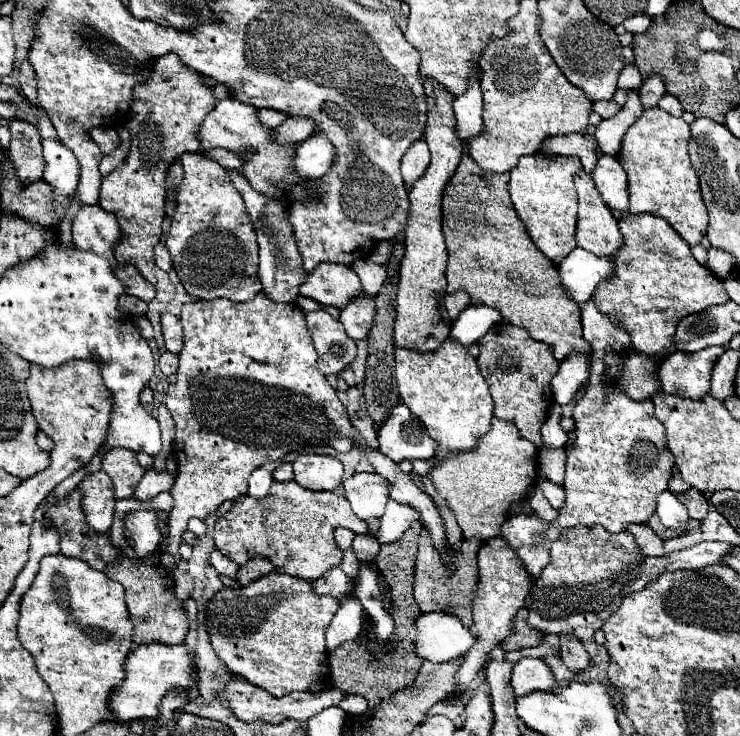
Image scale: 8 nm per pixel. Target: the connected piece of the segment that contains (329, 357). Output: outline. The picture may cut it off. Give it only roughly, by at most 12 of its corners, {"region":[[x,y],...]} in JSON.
{"region":[[322,309],[306,323],[324,375],[340,375],[354,361],[356,343]]}

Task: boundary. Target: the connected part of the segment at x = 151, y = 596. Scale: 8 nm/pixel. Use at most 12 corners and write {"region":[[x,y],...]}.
{"region":[[168,513],[148,557],[122,555],[104,573],[124,585],[136,645],[180,645],[186,607],[174,595]]}

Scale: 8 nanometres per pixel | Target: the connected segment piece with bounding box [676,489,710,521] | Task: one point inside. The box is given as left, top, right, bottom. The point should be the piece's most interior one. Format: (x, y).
(696, 503)

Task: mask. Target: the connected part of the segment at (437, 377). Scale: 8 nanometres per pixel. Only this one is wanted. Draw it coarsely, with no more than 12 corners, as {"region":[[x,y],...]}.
{"region":[[466,347],[396,349],[402,403],[436,441],[428,475],[476,449],[492,397]]}

